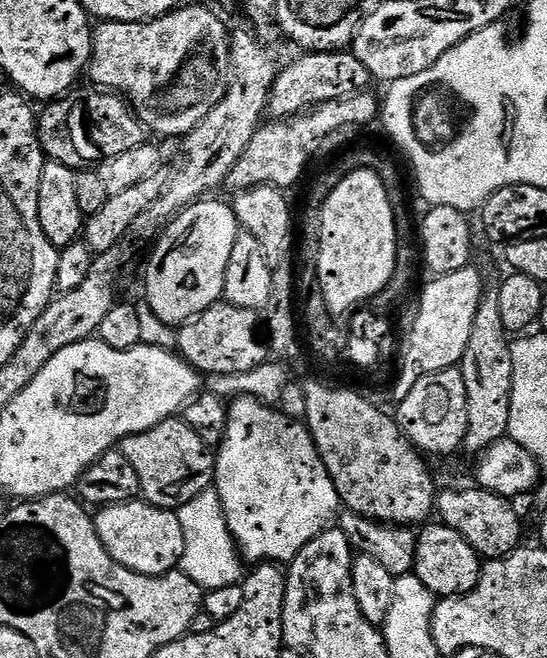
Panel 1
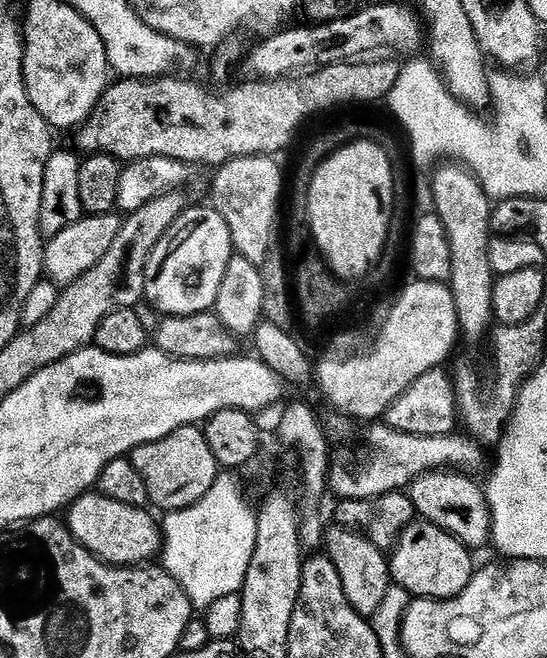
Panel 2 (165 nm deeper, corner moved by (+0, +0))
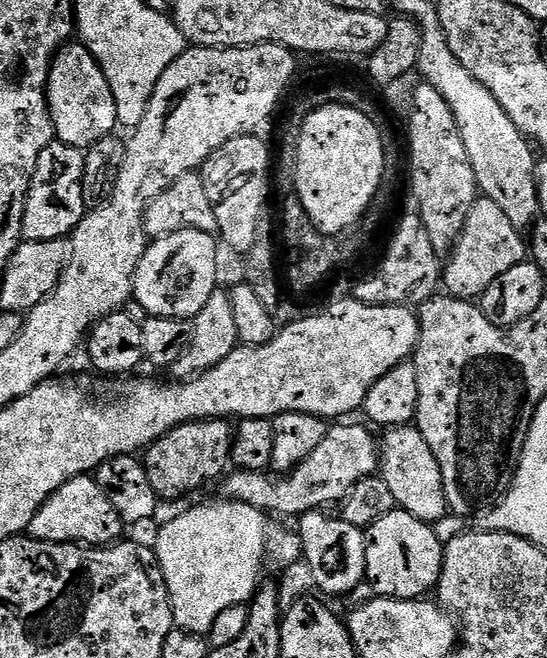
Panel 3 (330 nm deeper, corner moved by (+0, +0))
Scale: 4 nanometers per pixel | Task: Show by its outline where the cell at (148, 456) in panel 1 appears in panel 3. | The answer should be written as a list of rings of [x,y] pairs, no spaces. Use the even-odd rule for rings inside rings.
[[[227,419],[219,420],[194,420],[191,424],[179,424],[170,429],[166,435],[160,436],[149,444],[143,453],[146,478],[150,478],[150,486],[154,486],[154,494],[161,500],[180,500],[191,492],[199,490],[203,484],[211,480],[219,481],[229,471],[232,459],[232,438],[234,428]]]

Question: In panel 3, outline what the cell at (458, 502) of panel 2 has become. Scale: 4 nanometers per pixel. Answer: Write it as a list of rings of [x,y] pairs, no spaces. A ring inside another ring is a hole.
[[[415,426],[390,428],[383,433],[379,441],[380,466],[379,475],[384,477],[386,486],[390,486],[396,499],[397,509],[414,514],[422,522],[436,525],[440,519],[449,515],[446,490],[442,482],[442,470],[438,466],[438,458],[426,446],[426,438]]]

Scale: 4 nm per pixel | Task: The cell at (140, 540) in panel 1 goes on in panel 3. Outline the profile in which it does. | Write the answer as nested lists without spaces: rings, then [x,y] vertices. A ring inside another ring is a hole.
[[[91,475],[79,476],[66,482],[34,514],[26,529],[34,540],[51,544],[79,544],[84,546],[111,546],[126,531],[124,519],[114,510],[110,498],[102,494],[102,486]]]

